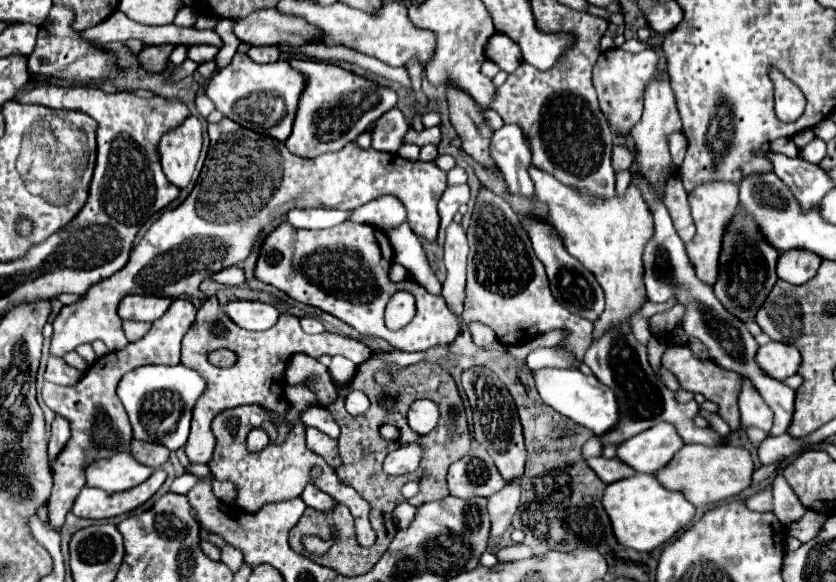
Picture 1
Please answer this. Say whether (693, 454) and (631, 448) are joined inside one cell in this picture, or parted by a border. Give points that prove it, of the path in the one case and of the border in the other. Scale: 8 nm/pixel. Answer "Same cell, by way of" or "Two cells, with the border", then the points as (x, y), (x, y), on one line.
Two cells, with the border (654, 474), (656, 471), (662, 469), (662, 467), (667, 466), (667, 464), (671, 462), (672, 457), (685, 444)

